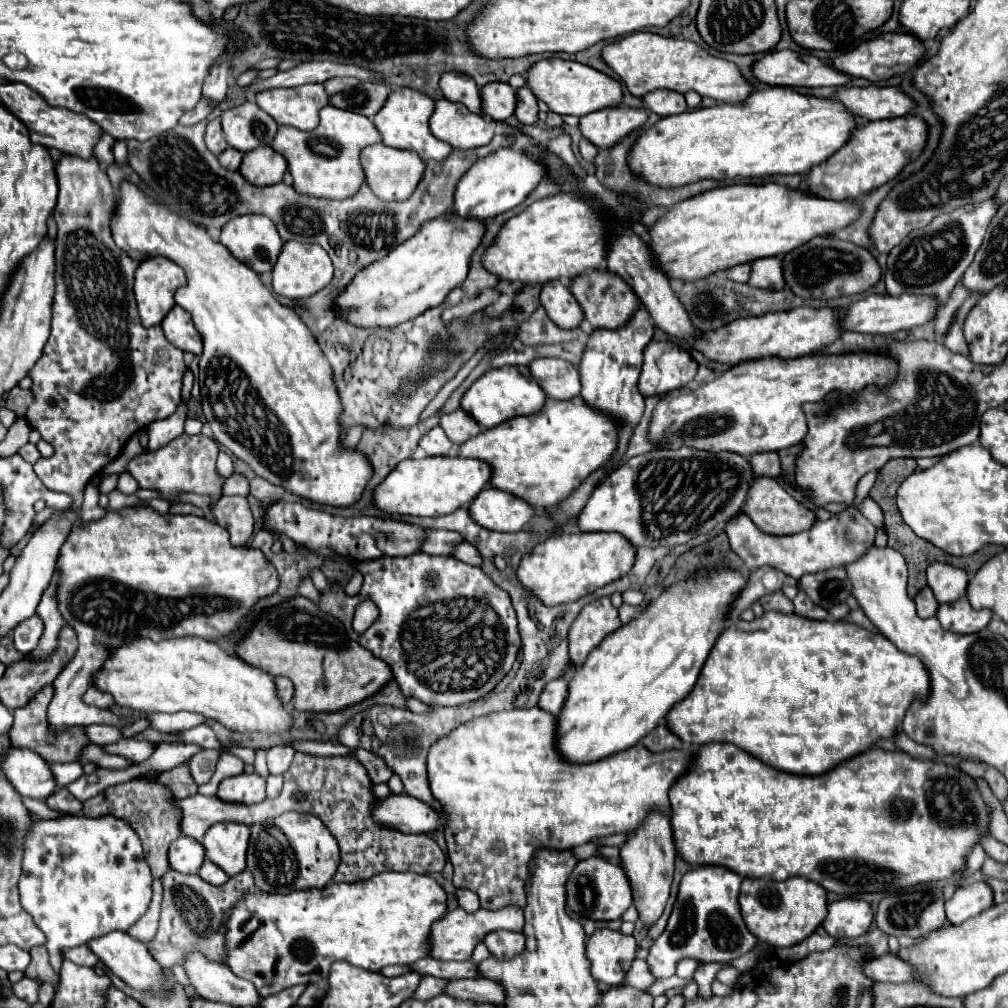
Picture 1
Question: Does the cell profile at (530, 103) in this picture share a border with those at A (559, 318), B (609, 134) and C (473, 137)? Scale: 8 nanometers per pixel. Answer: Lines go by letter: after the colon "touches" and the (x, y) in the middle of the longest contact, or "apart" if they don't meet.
A: apart
B: apart
C: apart

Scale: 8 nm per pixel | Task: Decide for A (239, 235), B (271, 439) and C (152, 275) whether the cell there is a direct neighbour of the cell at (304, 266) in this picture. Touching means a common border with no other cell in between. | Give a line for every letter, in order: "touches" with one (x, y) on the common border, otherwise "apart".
A: touches (277, 258)
B: touches (274, 293)
C: apart

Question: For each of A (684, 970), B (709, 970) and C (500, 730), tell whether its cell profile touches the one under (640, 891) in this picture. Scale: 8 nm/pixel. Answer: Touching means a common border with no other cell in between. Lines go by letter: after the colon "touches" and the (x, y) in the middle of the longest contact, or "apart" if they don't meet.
A: apart
B: apart
C: touches (646, 815)

